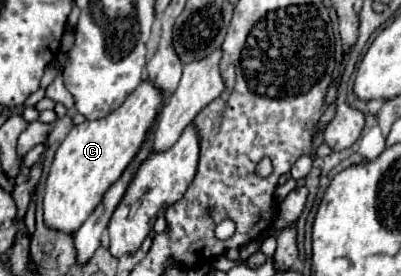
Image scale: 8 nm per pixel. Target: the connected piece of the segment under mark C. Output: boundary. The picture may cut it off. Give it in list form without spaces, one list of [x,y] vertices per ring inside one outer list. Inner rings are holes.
[[[146,80],[128,100],[102,120],[86,120],[70,130],[56,150],[44,192],[44,224],[50,230],[74,234],[90,212],[102,202],[104,192],[122,176],[130,160],[148,136],[148,130],[162,108],[160,92]]]

